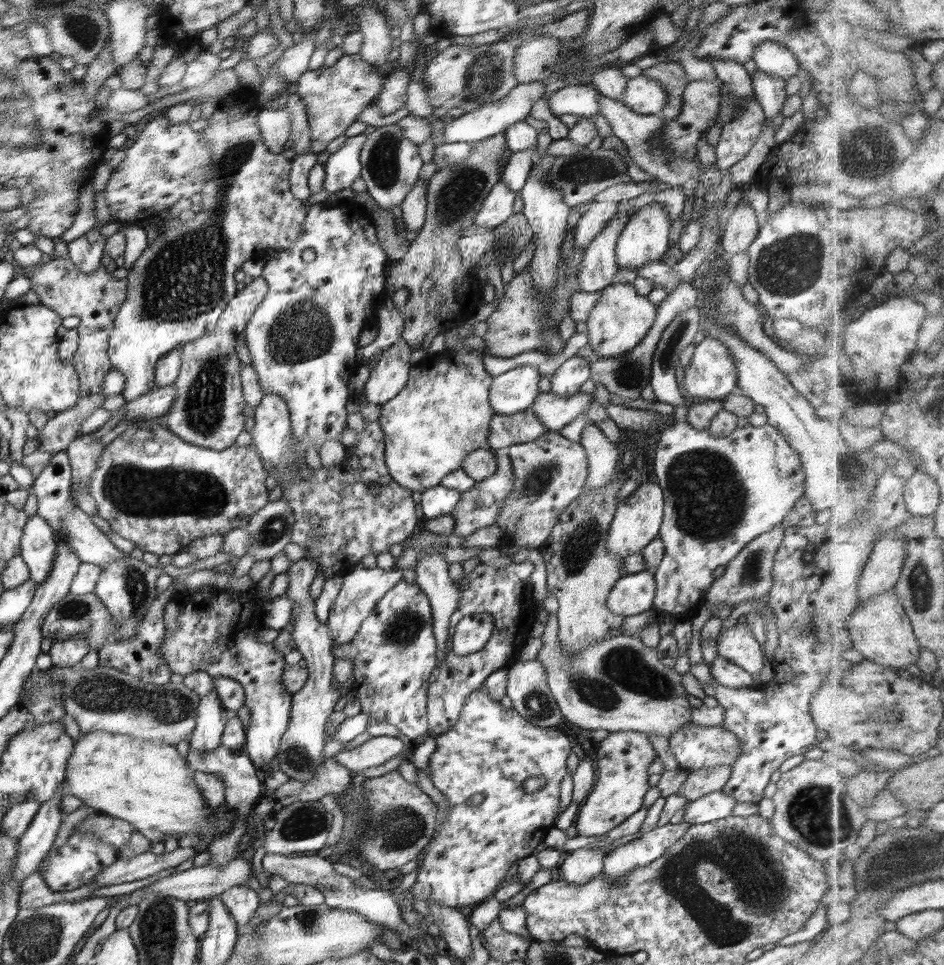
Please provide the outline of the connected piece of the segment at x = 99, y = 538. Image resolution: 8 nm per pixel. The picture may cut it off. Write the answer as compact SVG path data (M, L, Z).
M65 451L58 452L32 485L38 500L38 516L42 516L52 526L55 536L60 536L62 542L71 546L69 549L75 552L81 562L103 566L127 556L128 554L114 546L108 536L92 522L90 516L75 504L75 500L72 500L72 484L70 458Z

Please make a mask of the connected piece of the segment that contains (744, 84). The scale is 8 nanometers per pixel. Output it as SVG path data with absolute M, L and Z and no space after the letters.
M710 60L710 65L717 74L717 78L728 88L728 92L737 97L749 97L753 94L751 75L746 68L732 60Z

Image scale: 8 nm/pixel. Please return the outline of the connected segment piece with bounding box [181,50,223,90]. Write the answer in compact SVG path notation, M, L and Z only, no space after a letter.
M201 50L193 62L187 65L185 76L181 80L183 90L189 87L204 85L208 80L214 78L220 72L221 60L217 50Z

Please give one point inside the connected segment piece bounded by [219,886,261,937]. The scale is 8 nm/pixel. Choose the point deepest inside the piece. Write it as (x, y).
(241, 902)

